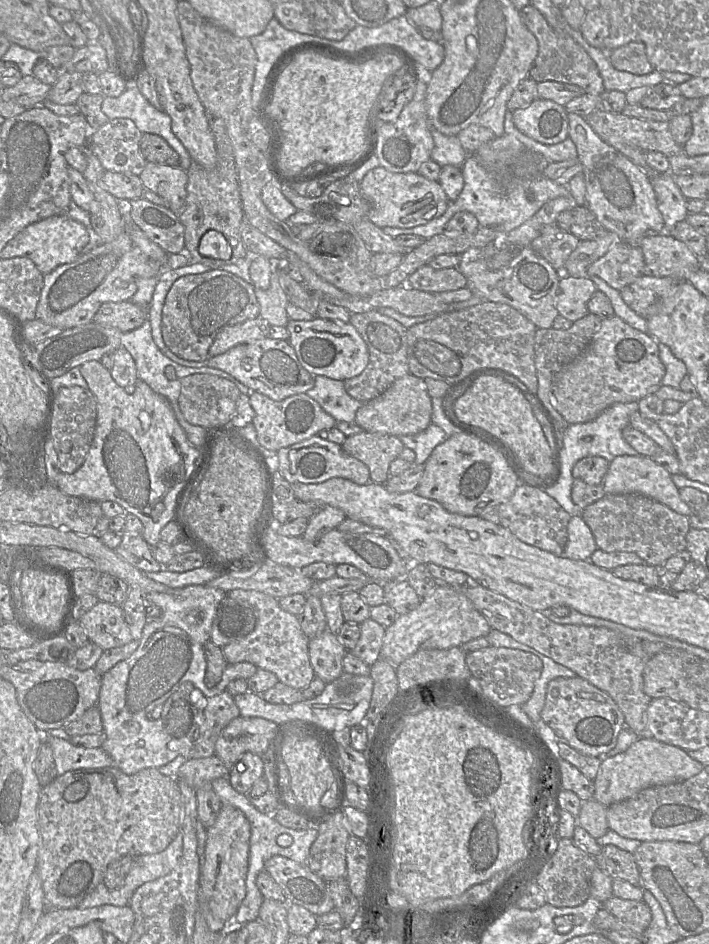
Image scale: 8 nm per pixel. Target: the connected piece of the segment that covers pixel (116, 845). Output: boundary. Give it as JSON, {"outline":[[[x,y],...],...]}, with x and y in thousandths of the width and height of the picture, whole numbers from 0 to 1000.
{"outline":[[[162,811],[138,815],[110,815],[94,817],[80,822],[68,832],[59,834],[52,853],[54,878],[56,882],[56,898],[52,908],[52,923],[56,927],[62,951],[69,963],[103,963],[127,947],[135,939],[145,934],[152,916],[173,907],[197,907],[220,905],[233,900],[245,887],[255,880],[258,846],[248,823],[227,820],[221,814],[203,814],[189,820],[176,820]]]}

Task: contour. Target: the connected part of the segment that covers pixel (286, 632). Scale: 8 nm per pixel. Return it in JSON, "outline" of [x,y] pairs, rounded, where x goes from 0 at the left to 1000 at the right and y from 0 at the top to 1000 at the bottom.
{"outline":[[[330,624],[320,627],[320,631],[336,638],[347,638],[362,655],[354,671],[313,685],[320,702],[353,701],[367,709],[386,713],[395,722],[412,729],[432,729],[444,717],[444,713],[436,697],[436,676],[426,668],[419,653],[399,646],[389,633],[371,627]]]}

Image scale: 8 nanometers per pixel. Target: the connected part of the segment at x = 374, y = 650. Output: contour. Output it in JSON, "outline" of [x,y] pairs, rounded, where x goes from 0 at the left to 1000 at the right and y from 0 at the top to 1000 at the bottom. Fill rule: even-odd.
{"outline":[[[523,655],[516,656],[506,663],[508,676],[502,684],[489,690],[523,706],[536,696],[544,665]]]}

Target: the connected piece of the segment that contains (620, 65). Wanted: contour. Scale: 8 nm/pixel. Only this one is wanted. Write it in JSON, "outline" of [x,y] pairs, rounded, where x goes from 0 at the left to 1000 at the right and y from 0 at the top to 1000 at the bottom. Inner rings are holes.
{"outline":[[[889,44],[858,55],[858,59],[866,72],[874,75],[910,79],[922,74],[913,61],[910,48],[904,44]]]}

